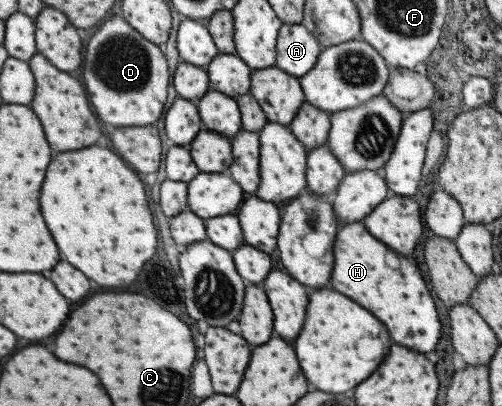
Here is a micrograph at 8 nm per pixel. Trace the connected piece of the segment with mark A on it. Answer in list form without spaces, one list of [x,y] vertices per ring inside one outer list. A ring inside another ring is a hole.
[[[282,23],[277,32],[275,49],[274,67],[299,79],[314,67],[323,48],[303,25]]]

